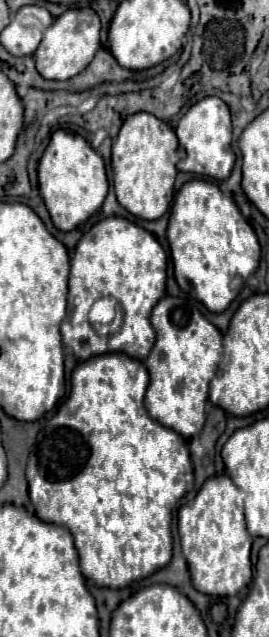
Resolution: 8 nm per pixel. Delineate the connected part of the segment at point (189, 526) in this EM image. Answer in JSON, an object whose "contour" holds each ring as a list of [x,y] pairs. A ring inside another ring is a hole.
{"contour":[[[210,476],[202,484],[194,500],[178,510],[178,532],[192,584],[198,592],[210,596],[232,596],[252,580],[252,538],[244,524],[242,492],[232,484],[230,476]]]}

